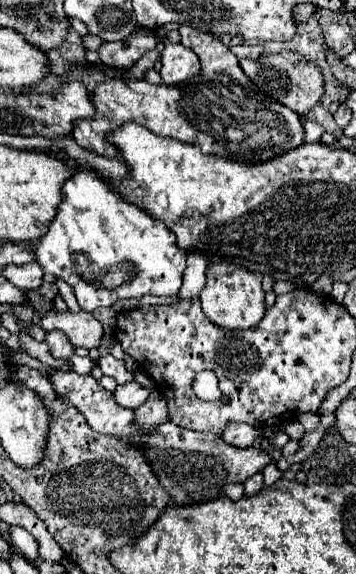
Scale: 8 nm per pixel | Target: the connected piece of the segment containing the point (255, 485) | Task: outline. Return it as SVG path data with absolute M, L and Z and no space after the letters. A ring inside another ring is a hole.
M261 472L253 474L251 478L247 478L247 482L245 482L245 494L247 494L247 496L253 496L253 494L259 492L261 488L263 488L263 474L261 474Z

